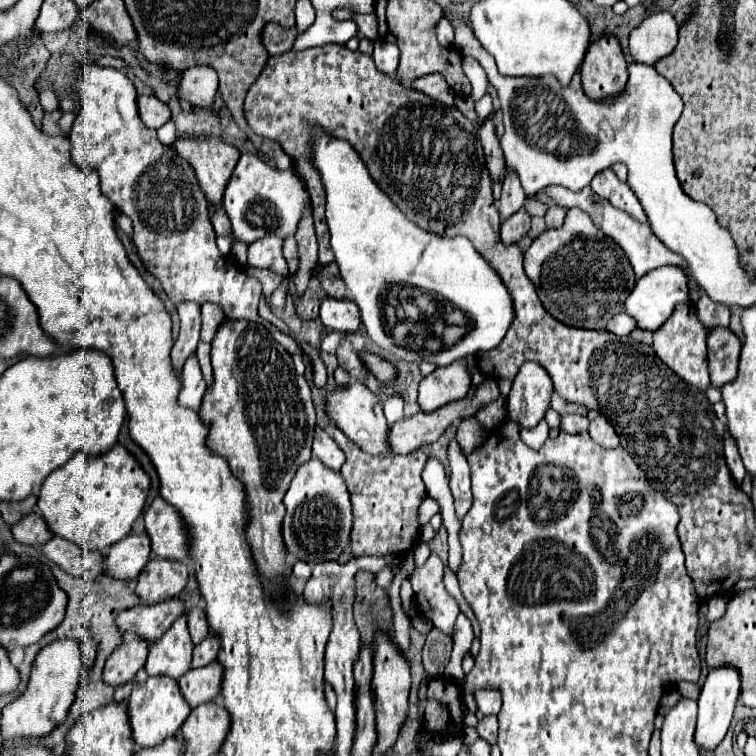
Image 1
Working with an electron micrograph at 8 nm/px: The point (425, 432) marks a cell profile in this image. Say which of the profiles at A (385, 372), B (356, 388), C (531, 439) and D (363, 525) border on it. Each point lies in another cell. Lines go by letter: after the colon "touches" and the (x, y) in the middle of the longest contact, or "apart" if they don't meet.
A: apart
B: touches (388, 439)
C: apart
D: touches (409, 452)

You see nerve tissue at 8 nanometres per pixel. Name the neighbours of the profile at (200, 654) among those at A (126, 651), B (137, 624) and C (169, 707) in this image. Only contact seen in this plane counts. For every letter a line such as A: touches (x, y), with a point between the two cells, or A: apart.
A: apart
B: apart
C: apart

